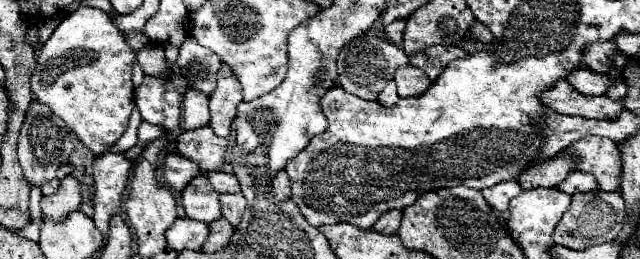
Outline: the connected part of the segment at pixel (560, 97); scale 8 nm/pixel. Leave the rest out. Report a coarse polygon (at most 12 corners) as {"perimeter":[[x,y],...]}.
{"perimeter":[[558,80],[542,102],[568,116],[612,120],[624,100],[584,96]]}

